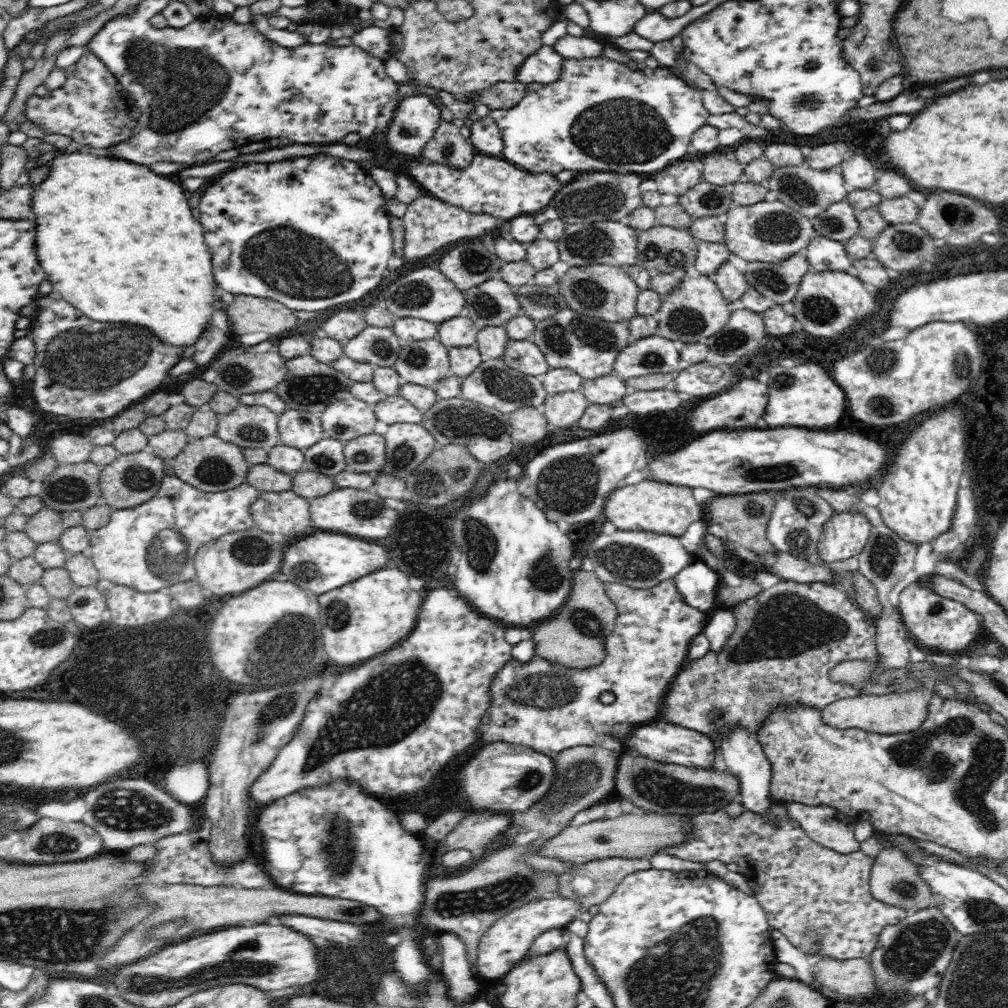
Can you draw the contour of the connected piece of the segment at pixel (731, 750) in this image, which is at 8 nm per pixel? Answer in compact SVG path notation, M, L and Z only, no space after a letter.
M734 729L734 732L724 741L719 742L720 752L724 756L726 766L739 780L741 801L746 811L764 814L772 804L768 799L771 778L773 775L770 759L763 751L763 746L757 740L756 735L749 734L746 729Z

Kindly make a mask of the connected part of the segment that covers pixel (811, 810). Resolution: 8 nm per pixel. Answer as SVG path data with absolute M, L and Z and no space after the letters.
M791 802L788 816L800 823L808 836L818 844L842 854L854 852L860 843L854 837L857 821L833 806L810 806Z

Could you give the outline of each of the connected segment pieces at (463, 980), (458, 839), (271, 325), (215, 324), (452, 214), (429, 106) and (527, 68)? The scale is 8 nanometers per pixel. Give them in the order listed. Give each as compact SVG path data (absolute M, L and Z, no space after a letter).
M442 934L437 944L442 947L442 980L448 986L448 995L458 1005L468 1005L478 992L479 980L471 970L466 946L456 934Z
M474 811L466 815L446 838L435 845L437 854L446 850L478 850L494 842L510 827L509 813L490 813L490 811Z
M246 294L234 296L234 304L228 306L228 318L234 334L265 332L278 335L296 326L294 311L271 298L260 298Z
M216 312L212 322L208 322L206 330L202 332L200 338L196 341L196 354L194 360L197 364L208 364L214 359L220 350L224 348L224 344L228 342L230 336L230 326L228 326L228 318L224 312Z
M422 195L416 200L412 200L402 218L404 223L404 254L402 258L405 261L430 256L432 252L436 252L442 246L464 240L464 238L480 236L490 228L495 228L502 223L502 220L493 214L469 213L429 195Z
M409 94L402 97L387 128L390 153L404 158L422 157L422 150L434 136L441 121L440 110L426 96Z
M542 46L516 68L516 82L550 84L562 72L562 55L554 51L553 46Z

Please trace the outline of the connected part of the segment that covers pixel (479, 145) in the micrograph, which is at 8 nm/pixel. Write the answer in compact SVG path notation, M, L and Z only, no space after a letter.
M490 114L473 122L469 129L468 139L475 146L477 152L499 157L504 143L500 129Z

